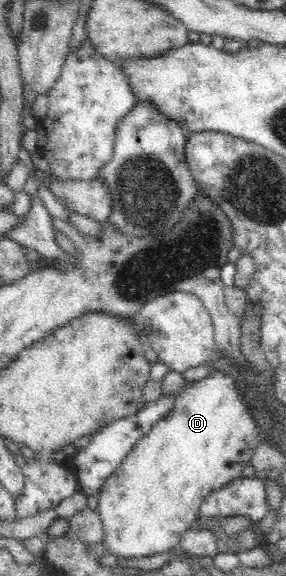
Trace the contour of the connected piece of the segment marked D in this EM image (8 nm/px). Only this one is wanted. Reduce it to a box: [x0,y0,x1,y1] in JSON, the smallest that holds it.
[97,371,261,559]

